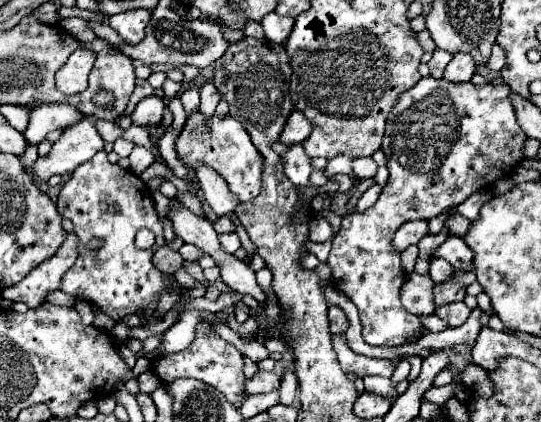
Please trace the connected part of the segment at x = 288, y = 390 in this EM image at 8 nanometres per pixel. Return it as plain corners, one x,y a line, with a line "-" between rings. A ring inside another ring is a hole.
285,371
281,379
281,403
283,405
293,405
297,393
297,377
291,371

